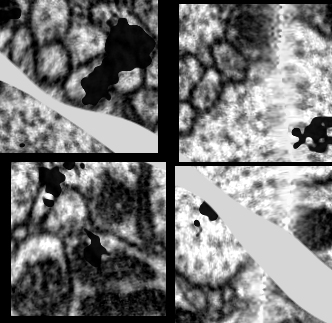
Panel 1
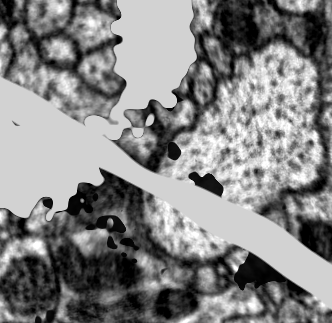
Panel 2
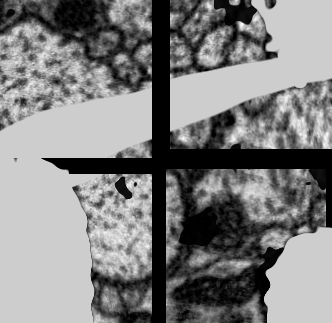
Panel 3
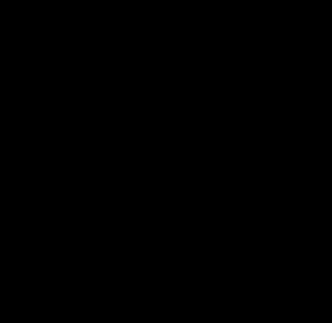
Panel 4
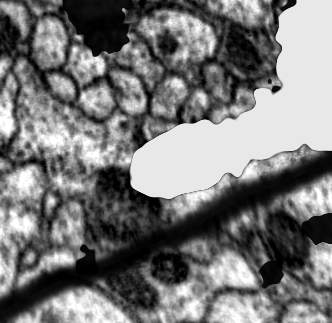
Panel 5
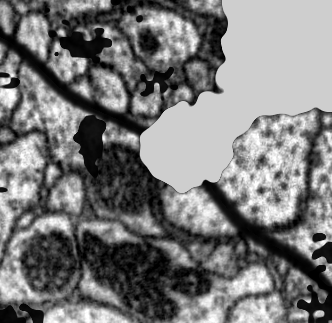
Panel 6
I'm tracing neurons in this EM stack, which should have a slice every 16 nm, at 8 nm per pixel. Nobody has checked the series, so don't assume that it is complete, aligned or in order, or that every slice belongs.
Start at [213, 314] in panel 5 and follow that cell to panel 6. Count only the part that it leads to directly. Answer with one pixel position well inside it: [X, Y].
[265, 319]

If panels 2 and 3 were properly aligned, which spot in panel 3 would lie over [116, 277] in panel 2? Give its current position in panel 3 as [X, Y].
[202, 291]

